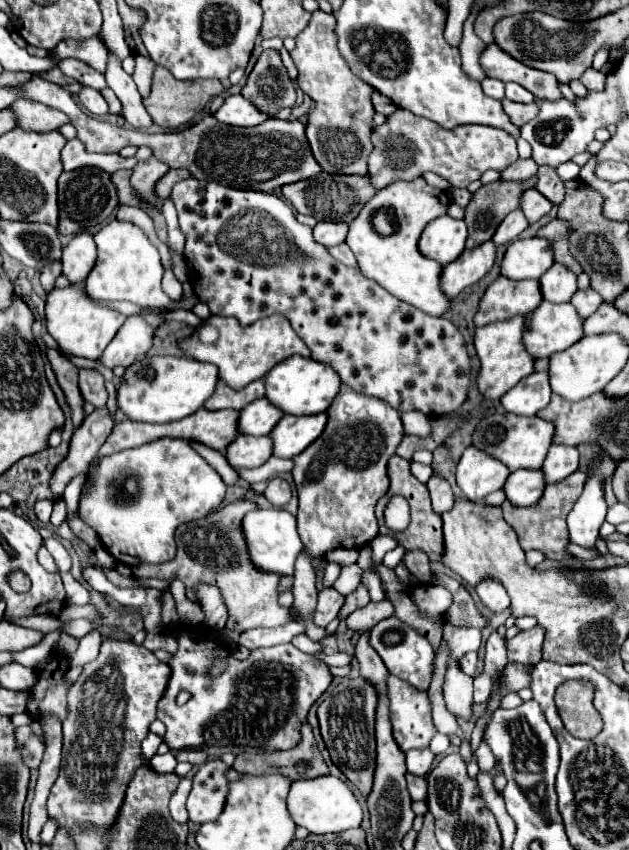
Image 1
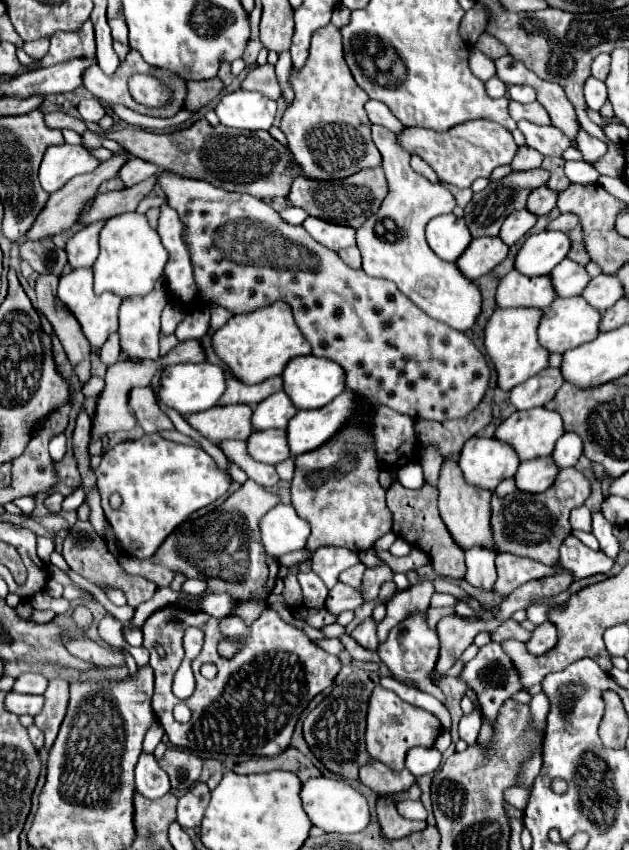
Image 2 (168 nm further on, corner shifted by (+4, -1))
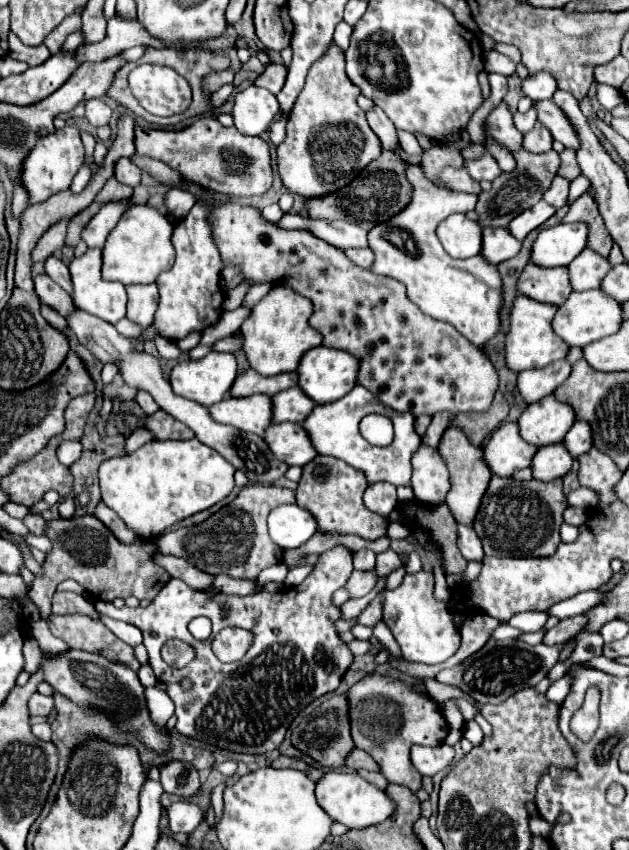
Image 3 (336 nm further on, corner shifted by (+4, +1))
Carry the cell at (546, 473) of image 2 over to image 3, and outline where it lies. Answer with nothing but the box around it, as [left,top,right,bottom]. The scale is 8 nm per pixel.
[532,442,572,480]

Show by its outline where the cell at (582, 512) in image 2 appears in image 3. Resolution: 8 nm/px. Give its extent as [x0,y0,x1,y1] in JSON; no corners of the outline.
[564,508,586,526]

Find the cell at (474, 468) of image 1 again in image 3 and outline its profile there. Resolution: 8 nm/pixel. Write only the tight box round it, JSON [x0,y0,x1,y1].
[484,422,536,476]

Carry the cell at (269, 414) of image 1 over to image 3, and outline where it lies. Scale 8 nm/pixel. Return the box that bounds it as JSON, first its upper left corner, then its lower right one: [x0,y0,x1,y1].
[272,386,316,424]

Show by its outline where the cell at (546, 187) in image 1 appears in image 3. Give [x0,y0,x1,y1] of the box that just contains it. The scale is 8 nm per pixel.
[558,148,582,180]

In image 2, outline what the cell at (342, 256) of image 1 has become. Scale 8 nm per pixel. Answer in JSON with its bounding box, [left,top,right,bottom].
[338,246,360,268]

